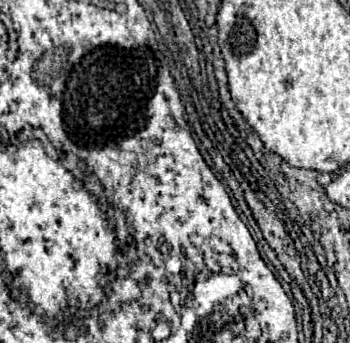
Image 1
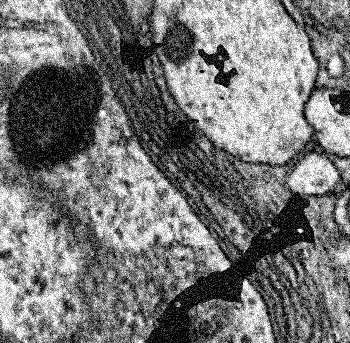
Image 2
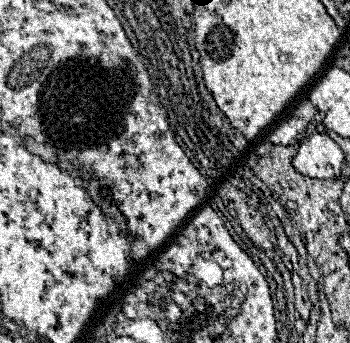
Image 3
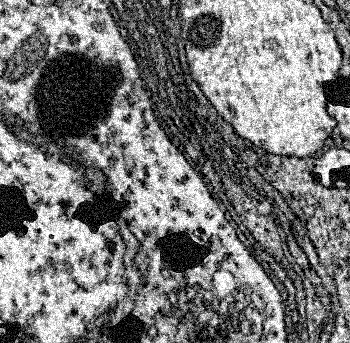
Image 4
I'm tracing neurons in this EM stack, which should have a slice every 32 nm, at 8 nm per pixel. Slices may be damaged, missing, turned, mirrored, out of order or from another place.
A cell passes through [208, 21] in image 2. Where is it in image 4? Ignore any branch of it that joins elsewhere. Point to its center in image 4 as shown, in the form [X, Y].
[255, 42]

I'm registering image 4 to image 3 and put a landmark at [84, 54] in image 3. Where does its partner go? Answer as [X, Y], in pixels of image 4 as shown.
[75, 47]

